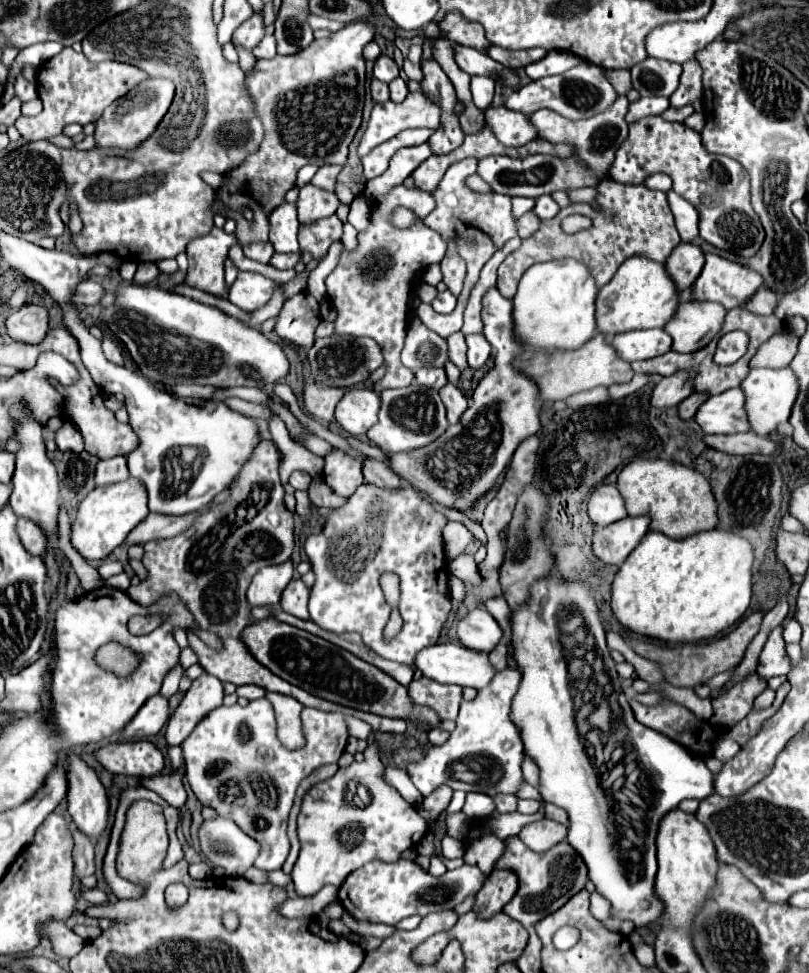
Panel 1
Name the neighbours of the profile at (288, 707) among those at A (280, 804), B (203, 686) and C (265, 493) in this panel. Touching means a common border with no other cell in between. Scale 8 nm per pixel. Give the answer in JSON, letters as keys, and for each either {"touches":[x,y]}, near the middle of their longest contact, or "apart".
{"A":{"touches":[274,715]},"B":"apart","C":{"touches":[287,695]}}

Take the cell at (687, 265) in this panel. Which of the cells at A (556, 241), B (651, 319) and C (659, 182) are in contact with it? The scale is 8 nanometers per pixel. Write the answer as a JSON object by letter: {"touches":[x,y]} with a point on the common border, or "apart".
{"A":{"touches":[671,253]},"B":{"touches":[670,278]},"C":"apart"}

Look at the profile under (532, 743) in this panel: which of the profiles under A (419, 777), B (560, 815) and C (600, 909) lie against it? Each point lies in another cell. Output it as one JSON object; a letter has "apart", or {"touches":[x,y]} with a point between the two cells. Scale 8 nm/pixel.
{"A":{"touches":[510,710]},"B":{"touches":[560,807]},"C":{"touches":[605,900]}}

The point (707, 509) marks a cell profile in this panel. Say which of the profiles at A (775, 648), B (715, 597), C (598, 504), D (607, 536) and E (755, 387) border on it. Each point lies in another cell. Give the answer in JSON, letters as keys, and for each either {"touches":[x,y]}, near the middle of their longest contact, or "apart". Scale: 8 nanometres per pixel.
{"A":"apart","B":{"touches":[682,538]},"C":{"touches":[622,499]},"D":{"touches":[642,515]},"E":"apart"}

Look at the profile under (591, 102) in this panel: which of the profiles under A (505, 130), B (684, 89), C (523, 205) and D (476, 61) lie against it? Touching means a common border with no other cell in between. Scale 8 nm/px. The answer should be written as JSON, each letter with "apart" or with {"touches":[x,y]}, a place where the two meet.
{"A":{"touches":[514,109]},"B":"apart","C":"apart","D":"apart"}

